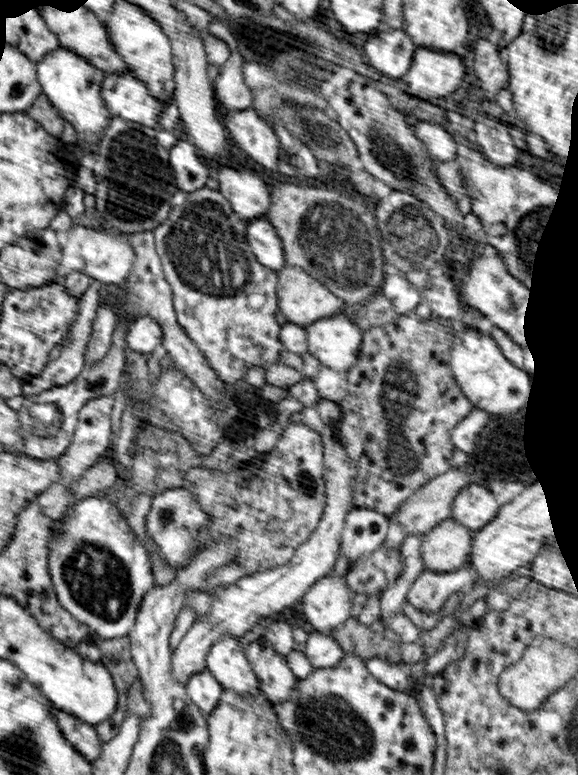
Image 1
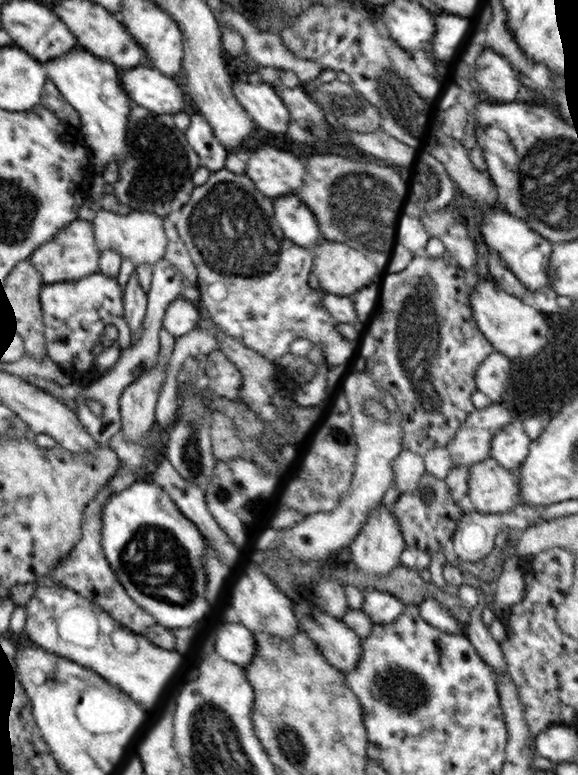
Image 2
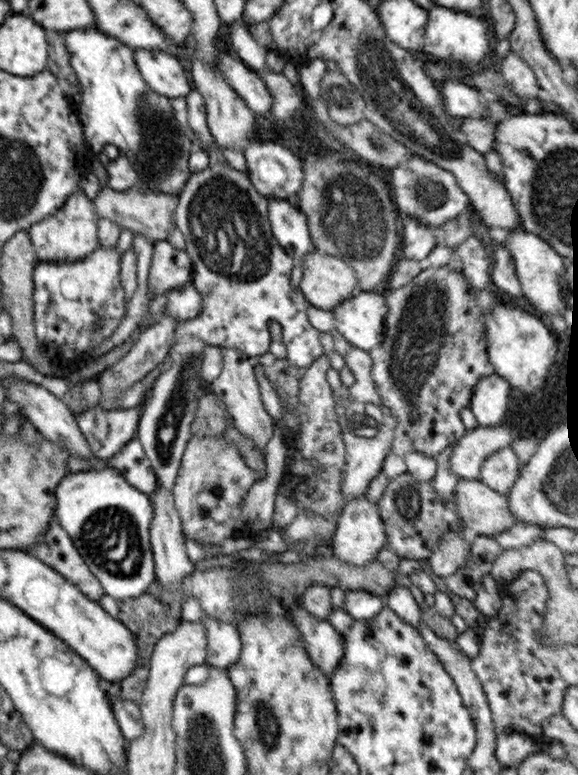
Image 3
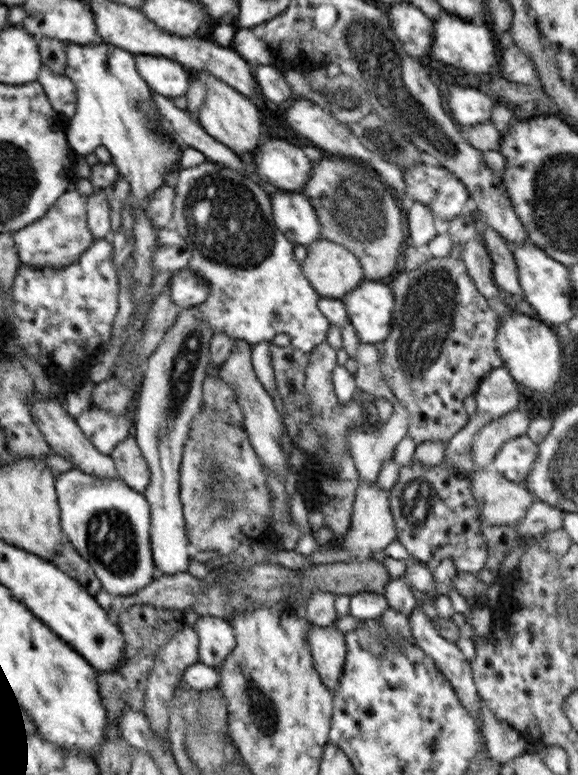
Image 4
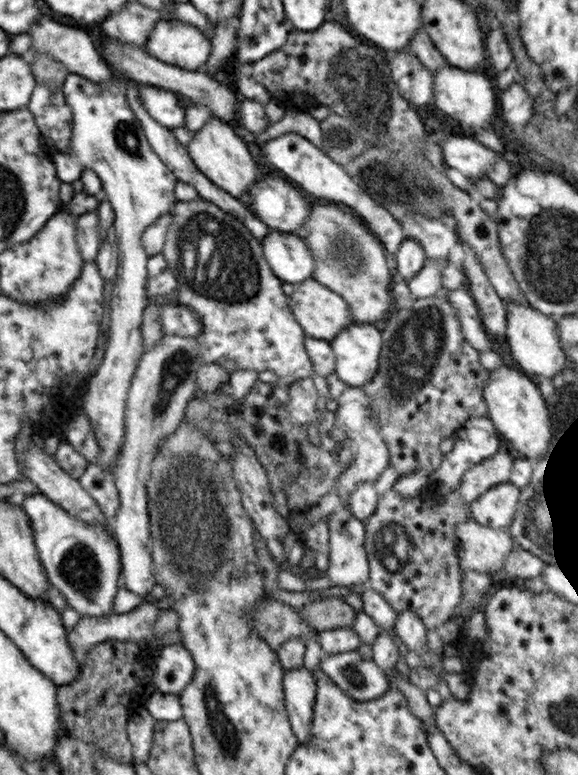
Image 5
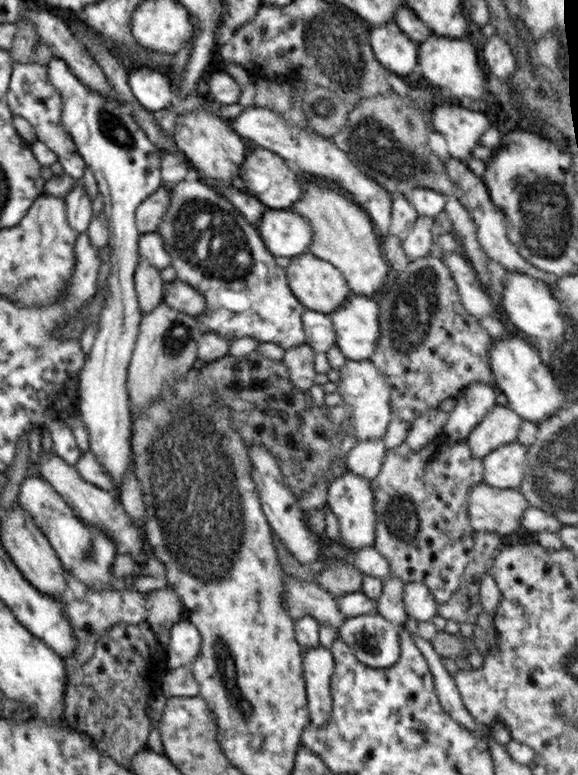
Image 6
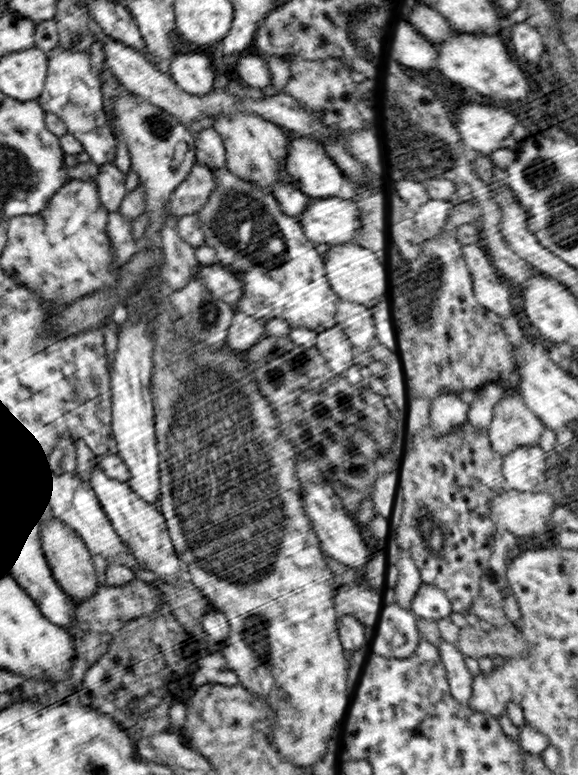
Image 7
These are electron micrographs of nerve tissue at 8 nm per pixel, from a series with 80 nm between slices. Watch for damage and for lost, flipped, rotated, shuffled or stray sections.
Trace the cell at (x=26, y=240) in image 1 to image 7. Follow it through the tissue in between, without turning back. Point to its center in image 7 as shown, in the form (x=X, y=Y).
(x=60, y=252)

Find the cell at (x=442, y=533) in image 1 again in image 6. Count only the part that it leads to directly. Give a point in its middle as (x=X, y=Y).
(x=490, y=510)

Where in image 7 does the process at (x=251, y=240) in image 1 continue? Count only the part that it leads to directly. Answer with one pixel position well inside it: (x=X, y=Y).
(x=331, y=222)

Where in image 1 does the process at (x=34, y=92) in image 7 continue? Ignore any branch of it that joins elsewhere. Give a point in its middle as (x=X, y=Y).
(x=7, y=82)

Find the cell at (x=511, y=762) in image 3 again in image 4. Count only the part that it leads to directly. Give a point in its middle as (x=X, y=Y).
(x=503, y=745)

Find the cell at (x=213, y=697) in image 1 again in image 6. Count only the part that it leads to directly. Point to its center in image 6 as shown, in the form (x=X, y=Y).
(x=185, y=647)

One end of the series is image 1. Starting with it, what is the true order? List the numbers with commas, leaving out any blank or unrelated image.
1, 2, 3, 4, 5, 6, 7

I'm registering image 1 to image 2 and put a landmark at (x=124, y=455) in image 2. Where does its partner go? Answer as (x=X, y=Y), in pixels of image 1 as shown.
(x=72, y=469)

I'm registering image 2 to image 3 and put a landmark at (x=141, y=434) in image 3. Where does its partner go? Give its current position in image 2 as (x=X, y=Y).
(x=167, y=450)

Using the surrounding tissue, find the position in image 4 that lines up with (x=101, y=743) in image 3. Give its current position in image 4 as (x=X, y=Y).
(x=99, y=745)

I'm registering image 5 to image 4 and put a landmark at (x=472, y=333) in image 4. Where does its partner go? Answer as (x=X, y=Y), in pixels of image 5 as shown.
(x=453, y=378)

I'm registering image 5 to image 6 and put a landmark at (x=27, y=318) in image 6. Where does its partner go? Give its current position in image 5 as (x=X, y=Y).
(x=34, y=332)

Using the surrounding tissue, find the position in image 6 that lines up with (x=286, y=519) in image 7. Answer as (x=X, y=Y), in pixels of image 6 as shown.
(x=252, y=521)

